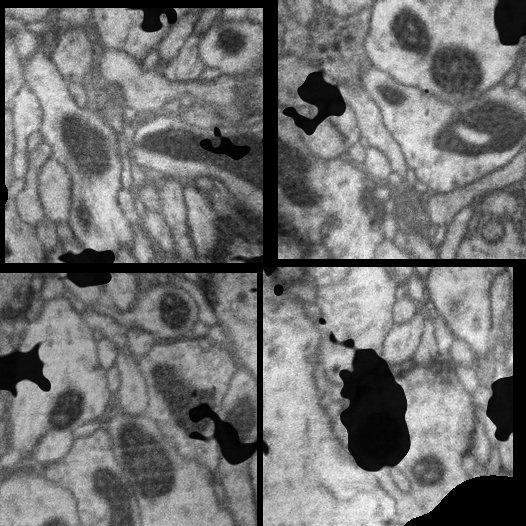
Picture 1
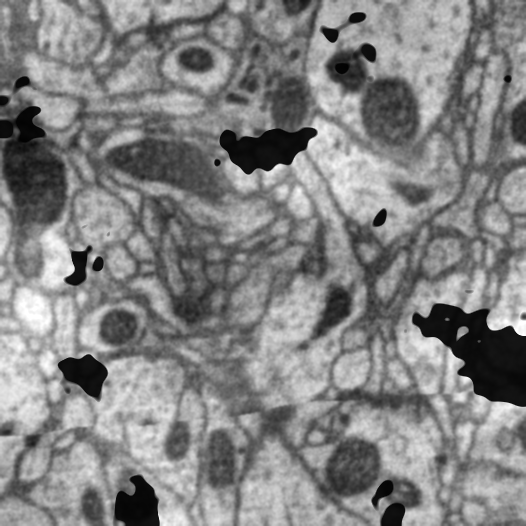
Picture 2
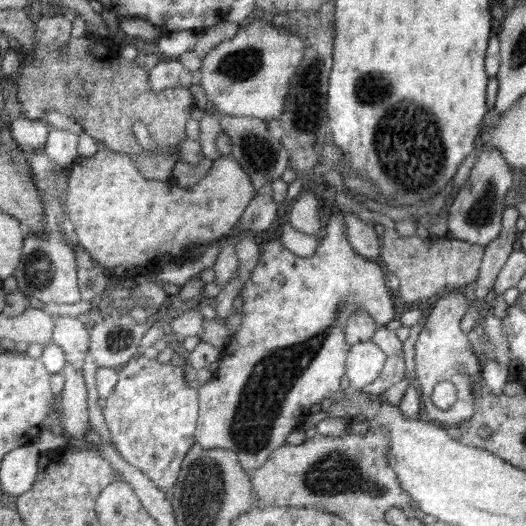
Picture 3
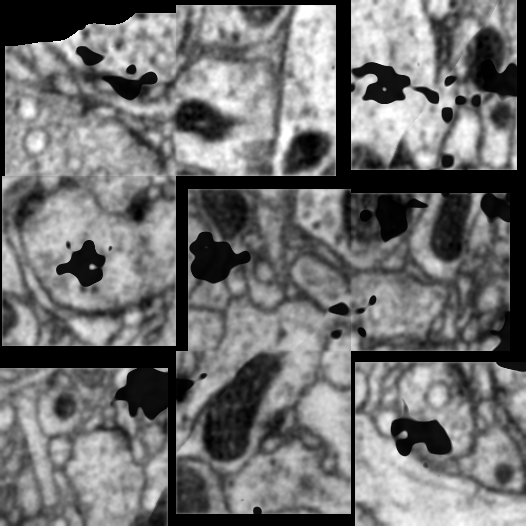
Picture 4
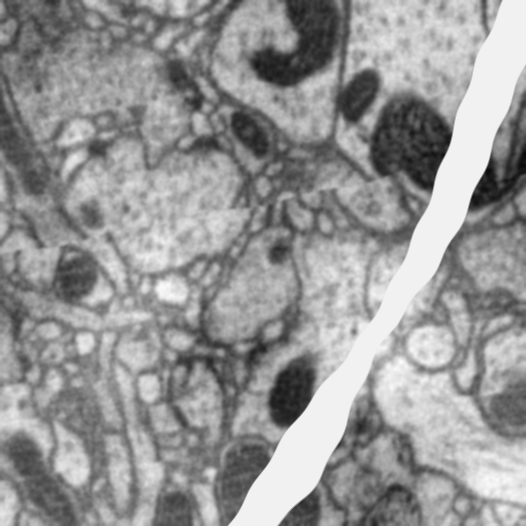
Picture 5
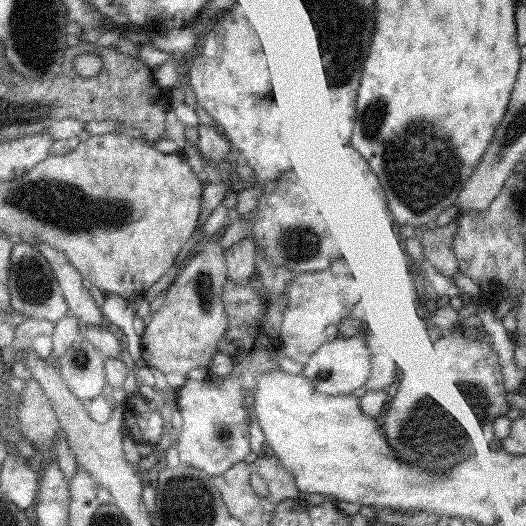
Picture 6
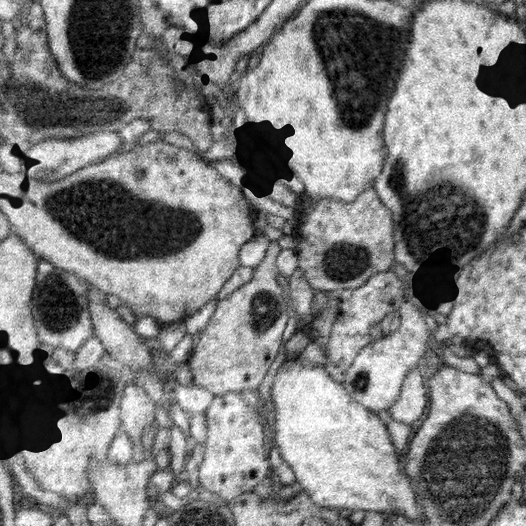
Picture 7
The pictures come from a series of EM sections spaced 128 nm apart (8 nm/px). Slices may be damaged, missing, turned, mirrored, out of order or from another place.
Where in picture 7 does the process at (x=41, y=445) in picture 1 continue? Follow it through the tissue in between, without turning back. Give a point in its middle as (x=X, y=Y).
(x=35, y=525)

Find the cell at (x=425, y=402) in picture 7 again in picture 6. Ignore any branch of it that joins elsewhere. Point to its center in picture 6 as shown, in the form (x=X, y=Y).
(x=385, y=369)

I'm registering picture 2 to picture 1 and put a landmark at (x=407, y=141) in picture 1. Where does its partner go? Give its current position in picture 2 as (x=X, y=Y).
(x=343, y=178)

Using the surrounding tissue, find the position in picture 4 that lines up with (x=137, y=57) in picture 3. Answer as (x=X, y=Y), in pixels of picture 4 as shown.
(x=101, y=113)

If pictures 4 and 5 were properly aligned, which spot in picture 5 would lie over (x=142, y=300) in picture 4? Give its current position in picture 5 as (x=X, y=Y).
(x=216, y=246)

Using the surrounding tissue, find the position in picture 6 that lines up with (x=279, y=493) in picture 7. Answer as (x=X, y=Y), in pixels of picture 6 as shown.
(x=256, y=471)

